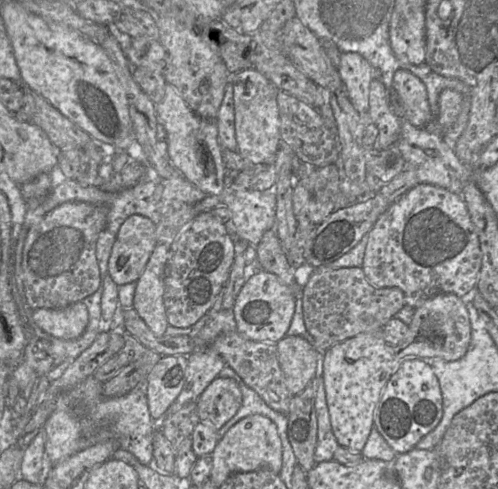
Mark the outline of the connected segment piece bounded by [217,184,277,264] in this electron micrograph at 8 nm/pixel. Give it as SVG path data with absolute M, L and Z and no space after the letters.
M233 184L232 186L224 190L222 196L217 197L222 197L222 202L224 203L224 206L228 207L229 210L231 211L231 221L234 225L236 236L240 240L247 242L249 245L244 253L245 261L247 262L247 264L255 262L257 260L257 251L255 246L259 244L265 232L272 229L276 223L277 199L275 188L274 189L270 188L269 190L265 191L246 190L236 184Z

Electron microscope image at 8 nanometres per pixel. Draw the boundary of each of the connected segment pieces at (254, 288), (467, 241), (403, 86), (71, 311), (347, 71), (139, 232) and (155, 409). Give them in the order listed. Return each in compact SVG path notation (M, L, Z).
M260 269L246 280L232 308L236 331L258 342L278 343L290 327L295 313L296 298L293 289L274 274Z
M417 184L389 205L366 237L367 244L361 268L367 281L376 288L401 289L405 305L417 308L437 294L451 293L467 298L476 291L482 252L478 234L461 194L431 184Z
M398 69L393 78L392 90L402 108L402 119L416 127L425 127L435 116L430 108L424 83L414 74Z
M80 301L61 309L34 309L32 318L44 332L59 339L70 340L80 337L85 331L88 310Z
M342 52L338 71L353 107L360 115L367 114L373 67L358 53Z
M139 214L129 216L119 228L108 261L108 272L118 285L136 282L157 245L156 225Z
M163 356L145 380L150 414L154 420L164 418L180 394L188 367L187 356Z

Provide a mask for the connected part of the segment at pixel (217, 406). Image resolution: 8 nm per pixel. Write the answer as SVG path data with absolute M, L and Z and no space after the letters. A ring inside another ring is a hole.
M215 378L196 401L202 422L219 430L239 410L242 393L235 380Z

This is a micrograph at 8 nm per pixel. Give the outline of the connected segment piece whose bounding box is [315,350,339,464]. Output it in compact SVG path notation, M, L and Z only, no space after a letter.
M326 350L317 351L319 352L319 357L316 369L316 378L318 378L318 393L315 396L315 410L318 422L318 436L315 448L316 464L333 460L334 452L339 446L331 426L323 381L323 354Z

